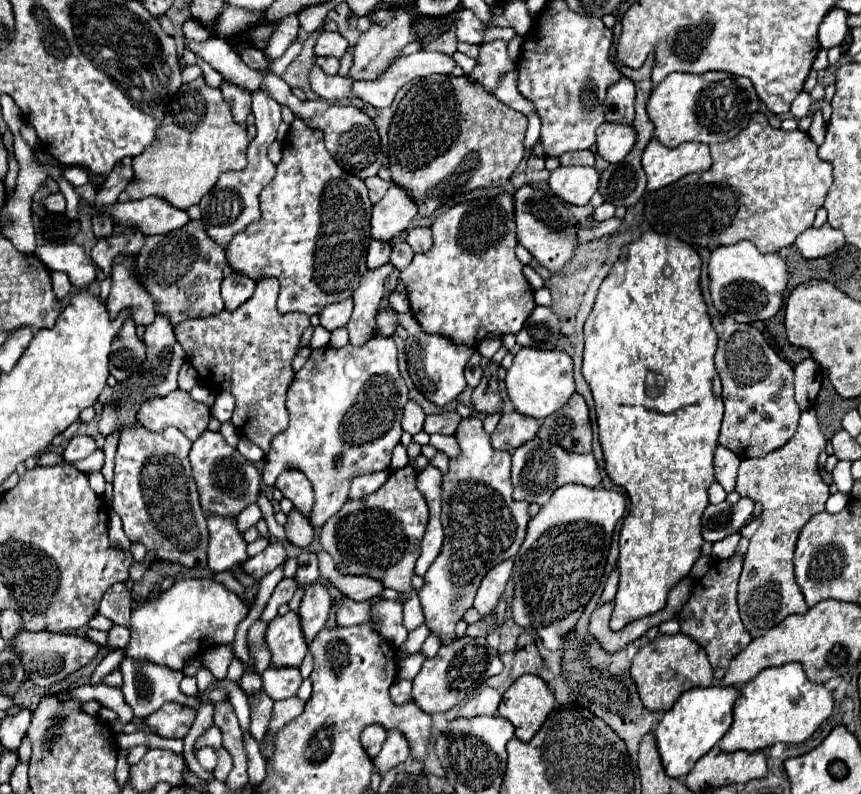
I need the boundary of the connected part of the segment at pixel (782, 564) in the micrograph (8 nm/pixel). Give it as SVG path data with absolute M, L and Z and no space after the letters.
M806 410L800 416L798 430L782 448L762 458L744 458L738 468L736 490L740 496L748 496L762 504L762 524L750 538L750 546L744 558L744 568L738 584L738 606L746 630L752 638L762 636L768 628L780 624L790 614L806 614L802 590L794 578L792 554L800 528L810 516L824 510L830 496L828 486L818 474L818 454L826 448L826 438L818 428L814 410Z

